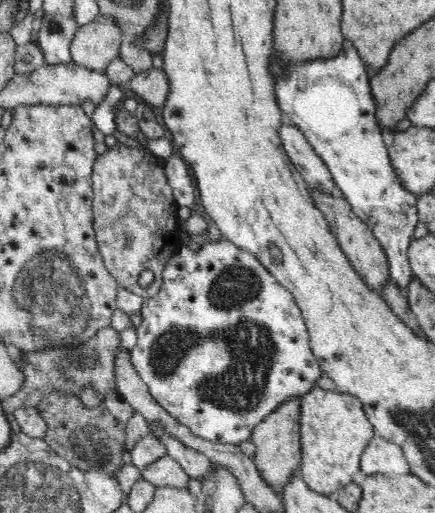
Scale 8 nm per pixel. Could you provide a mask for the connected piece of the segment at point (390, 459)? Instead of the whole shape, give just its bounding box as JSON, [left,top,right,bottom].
[360,436,410,477]

